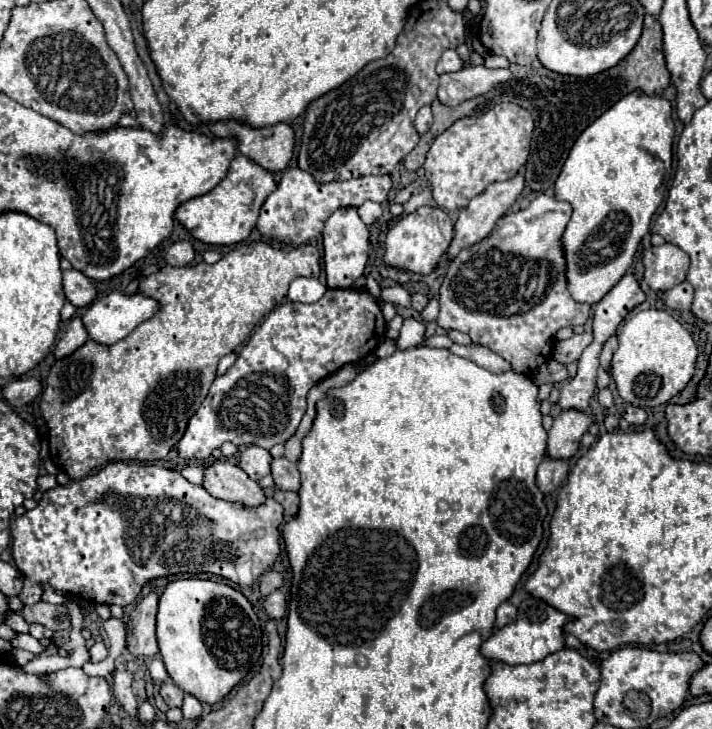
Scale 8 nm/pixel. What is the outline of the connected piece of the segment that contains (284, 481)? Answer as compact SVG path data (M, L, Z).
M285 457L271 461L271 475L273 475L277 489L283 489L283 491L297 491L299 489L297 465L287 461Z

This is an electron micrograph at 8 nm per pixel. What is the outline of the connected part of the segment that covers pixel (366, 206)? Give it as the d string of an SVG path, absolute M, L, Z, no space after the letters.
M365 201L357 211L359 211L359 217L363 219L363 223L365 223L365 225L373 225L373 223L381 217L381 211L383 211L383 209L381 209L381 205L379 205L379 203Z

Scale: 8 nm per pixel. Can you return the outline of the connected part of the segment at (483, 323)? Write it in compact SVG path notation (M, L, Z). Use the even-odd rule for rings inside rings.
M543 193L537 195L527 209L501 217L491 235L483 241L461 249L461 253L451 261L441 285L437 325L445 331L457 329L467 333L475 343L489 347L509 361L513 371L531 375L537 365L551 357L555 333L561 327L585 325L591 311L589 305L573 301L567 289L565 249L561 245L561 235L565 233L571 213L573 207L567 201L557 201L555 197Z

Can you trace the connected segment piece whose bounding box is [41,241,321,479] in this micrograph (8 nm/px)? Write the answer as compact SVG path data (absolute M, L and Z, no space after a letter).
M253 241L253 243L237 245L235 249L231 249L227 255L223 255L223 259L219 259L213 265L203 263L203 261L199 265L195 265L195 267L191 267L191 265L187 265L187 267L169 267L169 265L165 265L161 271L145 277L139 283L137 293L157 299L157 303L161 305L161 309L151 319L147 319L141 325L137 325L125 339L121 339L119 343L115 343L111 347L103 347L99 343L87 341L83 345L83 349L79 347L73 355L55 361L53 367L51 367L51 373L49 373L49 379L47 379L47 389L43 391L43 397L41 397L41 413L43 413L43 417L47 421L47 427L49 427L49 449L51 449L53 463L61 471L65 471L71 479L81 479L81 477L93 473L97 467L101 467L101 465L105 465L109 461L127 461L127 459L157 461L157 459L165 459L167 453L183 437L183 433L187 429L187 423L189 423L189 417L193 417L193 413L201 407L201 401L207 397L209 387L211 387L211 383L215 379L215 369L217 369L219 359L229 355L229 353L233 353L243 341L247 341L247 335L253 331L253 327L273 307L277 307L285 299L289 283L295 277L319 277L319 271L321 271L321 267L319 267L319 251L313 245L299 245L299 247L291 249L291 251L283 251L283 249L273 247L271 243Z

